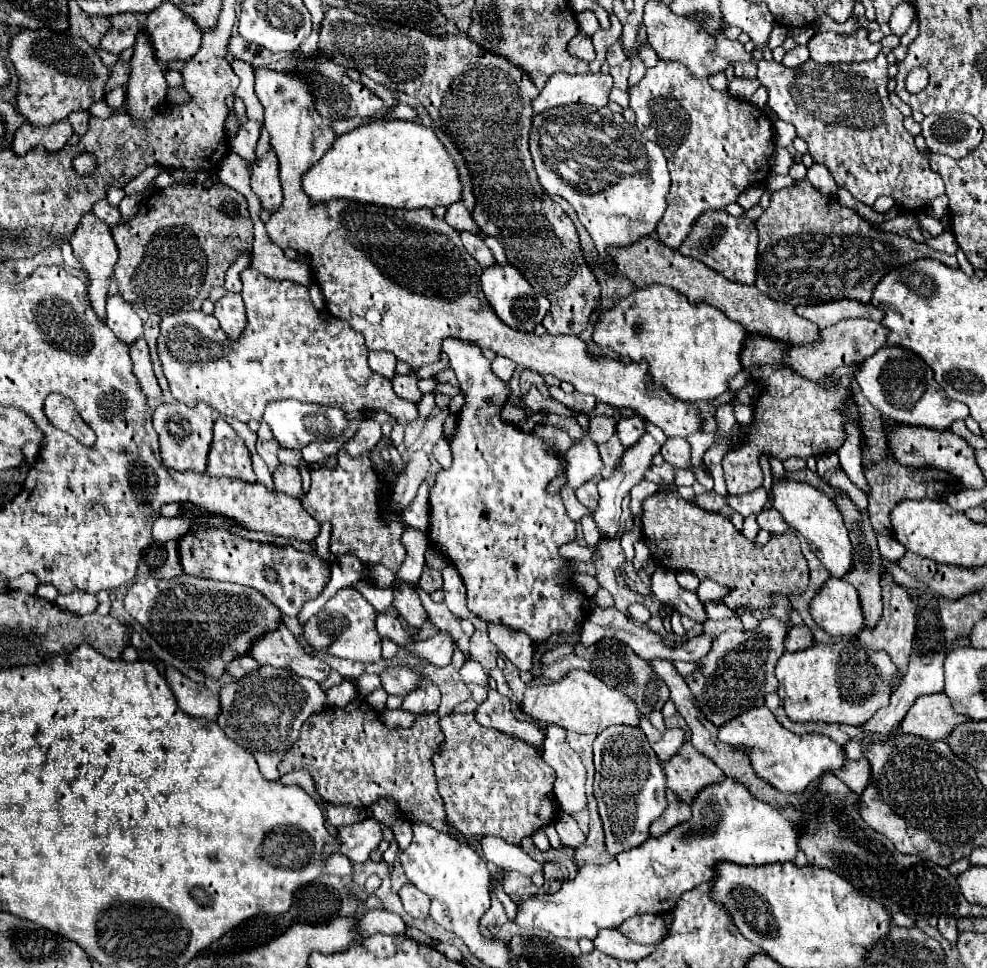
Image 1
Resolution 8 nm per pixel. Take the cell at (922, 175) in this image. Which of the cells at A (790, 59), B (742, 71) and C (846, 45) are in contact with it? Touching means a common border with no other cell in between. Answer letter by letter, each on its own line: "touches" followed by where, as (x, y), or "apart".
A: touches (795, 67)
B: touches (756, 69)
C: touches (845, 62)

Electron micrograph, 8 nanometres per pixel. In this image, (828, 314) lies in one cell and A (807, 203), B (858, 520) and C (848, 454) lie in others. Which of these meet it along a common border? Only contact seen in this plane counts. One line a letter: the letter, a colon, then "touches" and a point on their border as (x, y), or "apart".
A: touches (833, 301)
B: apart
C: apart

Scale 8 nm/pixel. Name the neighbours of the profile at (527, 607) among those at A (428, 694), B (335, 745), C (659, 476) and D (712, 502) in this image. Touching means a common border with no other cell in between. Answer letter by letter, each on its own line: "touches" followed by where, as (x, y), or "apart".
A: apart
B: apart
C: apart
D: apart

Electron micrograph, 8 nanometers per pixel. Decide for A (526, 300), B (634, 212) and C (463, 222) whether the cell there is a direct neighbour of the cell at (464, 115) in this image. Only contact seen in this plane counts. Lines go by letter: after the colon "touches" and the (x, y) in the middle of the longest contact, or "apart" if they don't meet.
A: touches (533, 288)
B: touches (533, 161)
C: touches (473, 220)

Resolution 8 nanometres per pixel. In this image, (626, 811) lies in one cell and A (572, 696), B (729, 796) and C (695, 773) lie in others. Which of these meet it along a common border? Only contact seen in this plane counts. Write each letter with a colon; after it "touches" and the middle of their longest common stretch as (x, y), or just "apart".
A: touches (617, 724)
B: touches (631, 849)
C: touches (665, 776)

